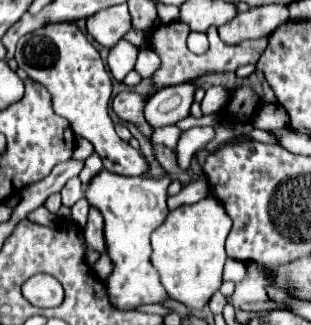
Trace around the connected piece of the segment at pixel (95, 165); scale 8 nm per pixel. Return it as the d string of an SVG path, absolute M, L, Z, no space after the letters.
M95 152L92 153L84 162L84 167L79 174L79 178L86 186L90 180L103 169L103 163L99 155Z

